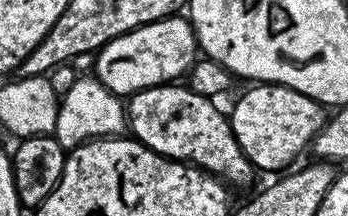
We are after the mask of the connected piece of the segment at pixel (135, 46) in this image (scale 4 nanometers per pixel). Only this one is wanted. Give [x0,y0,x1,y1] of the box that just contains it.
[95,17,198,97]

